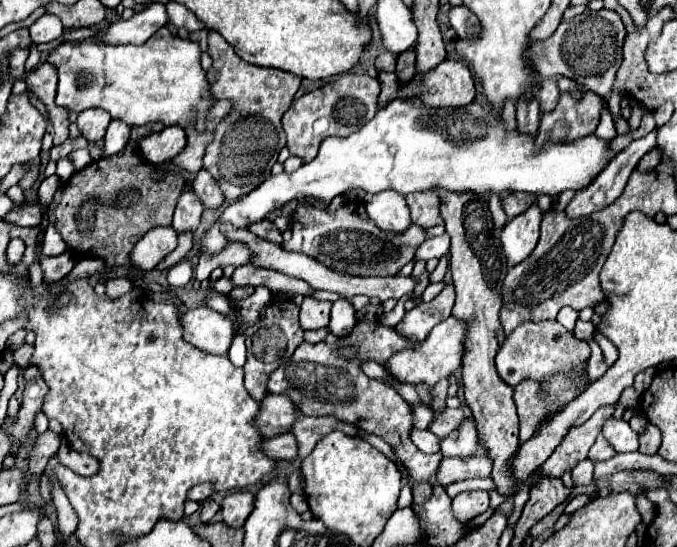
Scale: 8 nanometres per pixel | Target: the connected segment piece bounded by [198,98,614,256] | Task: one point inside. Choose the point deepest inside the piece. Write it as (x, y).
(408, 147)

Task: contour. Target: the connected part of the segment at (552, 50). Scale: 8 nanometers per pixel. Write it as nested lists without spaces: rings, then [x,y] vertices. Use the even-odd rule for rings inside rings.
[[[602,8],[600,12],[586,10],[584,14],[562,20],[550,40],[533,41],[530,44],[530,60],[540,72],[541,78],[566,76],[578,82],[580,86],[608,98],[616,80],[616,72],[622,64],[622,46],[626,38],[626,28],[618,12]]]

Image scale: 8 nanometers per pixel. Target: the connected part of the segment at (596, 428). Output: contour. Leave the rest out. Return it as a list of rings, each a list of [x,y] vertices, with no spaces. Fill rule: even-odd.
[[[615,404],[602,406],[588,422],[584,422],[582,426],[570,428],[568,434],[562,438],[560,446],[556,446],[554,452],[550,454],[550,458],[540,466],[542,474],[560,478],[566,470],[574,468],[578,462],[582,462],[588,456],[588,450],[594,444],[604,420],[612,416],[614,411]]]

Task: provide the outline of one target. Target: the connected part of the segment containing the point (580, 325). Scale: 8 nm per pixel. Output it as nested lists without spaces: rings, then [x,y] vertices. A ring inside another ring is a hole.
[[[576,322],[576,328],[574,328],[574,336],[578,336],[580,340],[594,340],[594,334],[596,334],[596,328],[592,322]]]

